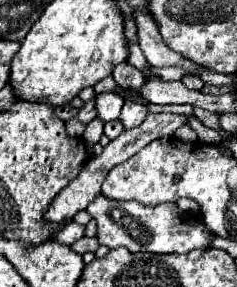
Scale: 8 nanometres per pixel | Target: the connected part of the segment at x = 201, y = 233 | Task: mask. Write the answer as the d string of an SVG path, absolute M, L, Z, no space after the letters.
M98 196L88 208L88 214L98 222L98 240L108 248L124 246L130 252L152 254L188 254L194 248L208 248L208 232L194 214L182 212L176 204L142 206L140 202L118 202Z

